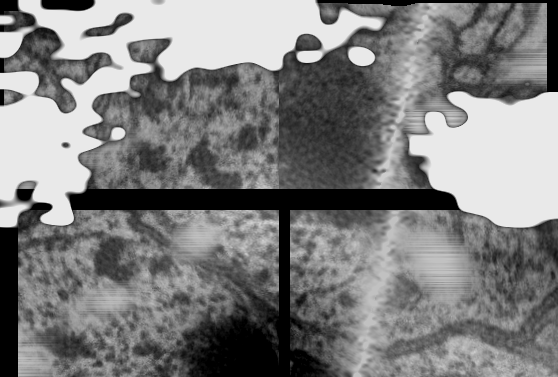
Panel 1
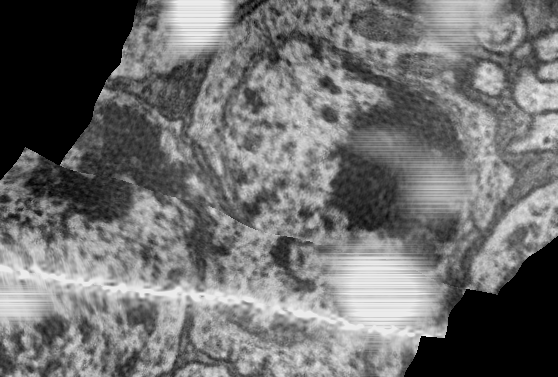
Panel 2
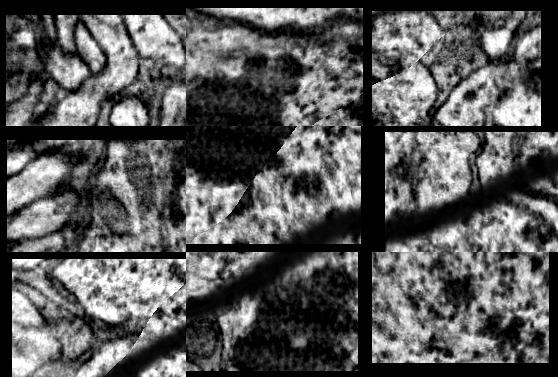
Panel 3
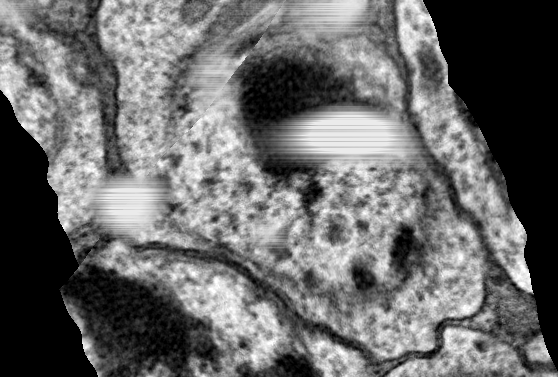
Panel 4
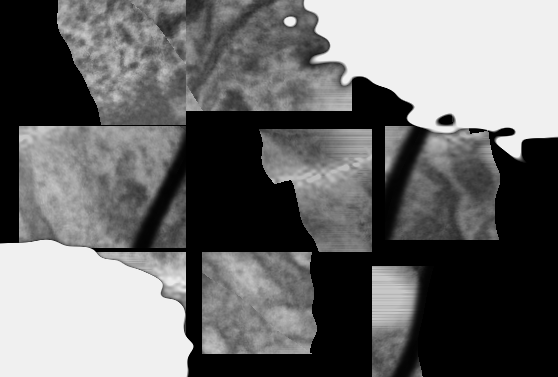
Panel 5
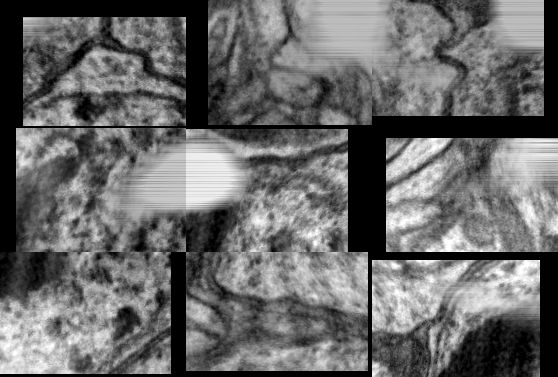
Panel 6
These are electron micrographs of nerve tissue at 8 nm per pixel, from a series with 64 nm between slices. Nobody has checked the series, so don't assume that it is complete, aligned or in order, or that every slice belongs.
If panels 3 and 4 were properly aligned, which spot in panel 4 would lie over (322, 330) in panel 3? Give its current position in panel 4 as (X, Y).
(159, 342)

